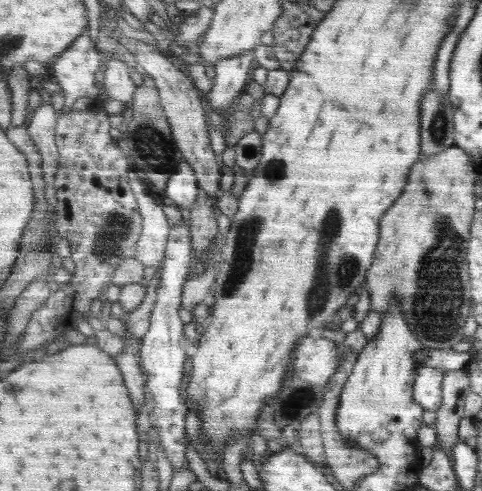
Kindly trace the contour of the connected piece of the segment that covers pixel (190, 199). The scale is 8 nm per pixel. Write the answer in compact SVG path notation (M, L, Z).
M184 161L170 179L165 194L181 208L192 210L196 206L200 190L197 172L190 163Z

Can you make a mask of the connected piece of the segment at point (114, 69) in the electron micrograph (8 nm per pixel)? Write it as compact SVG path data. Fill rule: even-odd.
M120 57L110 59L102 74L104 92L112 99L131 104L139 87L130 74L135 68L134 63L126 59Z

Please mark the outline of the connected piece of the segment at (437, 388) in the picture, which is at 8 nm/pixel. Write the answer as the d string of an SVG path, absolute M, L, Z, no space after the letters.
M425 363L420 369L414 385L414 398L429 411L442 406L443 374L440 369L431 368Z

